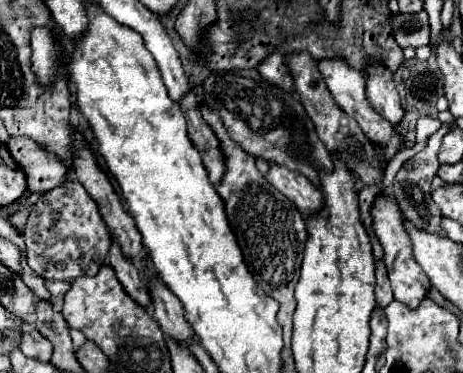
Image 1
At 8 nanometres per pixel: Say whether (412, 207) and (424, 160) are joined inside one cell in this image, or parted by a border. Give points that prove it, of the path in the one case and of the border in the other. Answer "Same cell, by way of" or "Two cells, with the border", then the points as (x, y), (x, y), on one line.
Same cell, by way of (408, 184)

